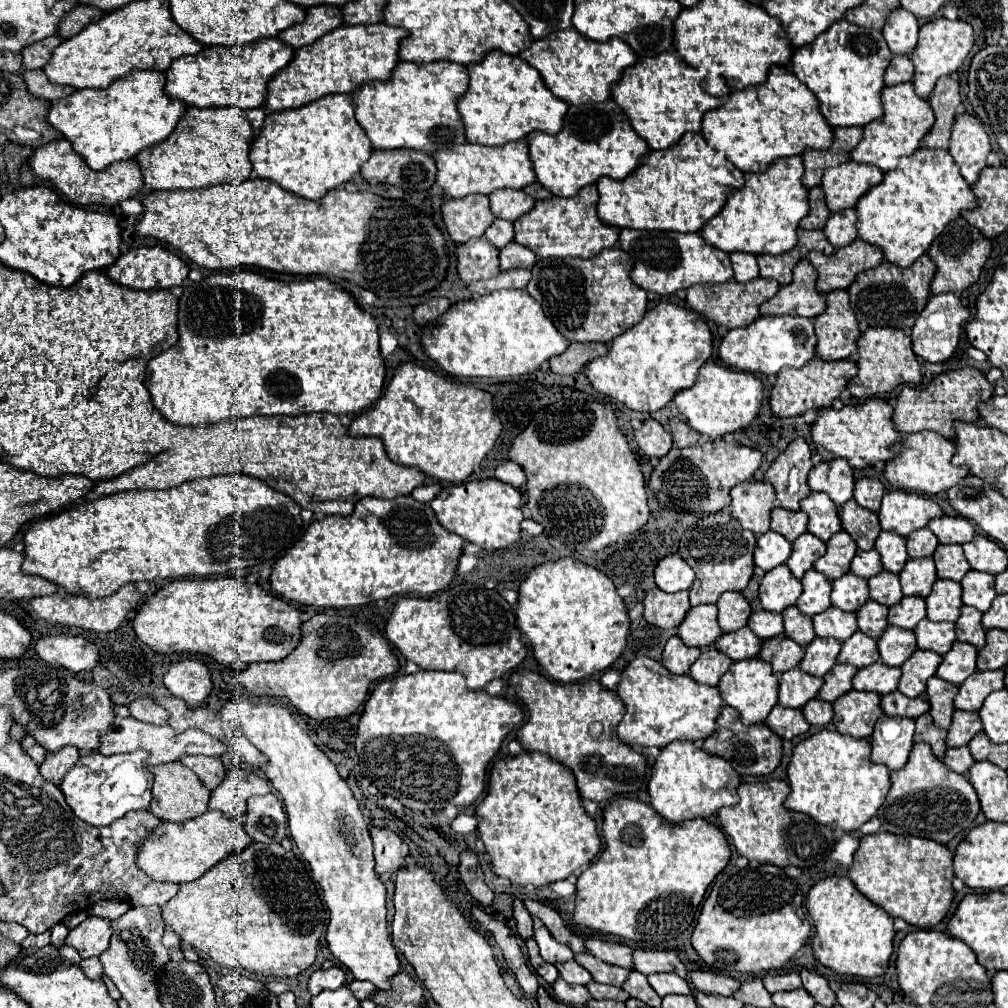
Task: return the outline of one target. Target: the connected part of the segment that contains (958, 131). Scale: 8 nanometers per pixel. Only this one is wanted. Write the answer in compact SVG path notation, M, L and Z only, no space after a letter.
M958 114L952 128L948 152L954 156L956 164L960 166L960 174L968 184L974 184L978 180L980 170L986 166L990 150L990 136L984 130L982 120L972 114Z

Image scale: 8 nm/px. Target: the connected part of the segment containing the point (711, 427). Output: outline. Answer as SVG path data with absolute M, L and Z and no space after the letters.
M712 360L700 368L698 380L692 388L682 390L674 396L674 404L678 406L678 410L686 418L686 422L696 432L706 434L712 440L718 436L748 428L754 422L754 418L758 416L762 400L764 400L764 384L758 376L754 376L750 372L730 370Z

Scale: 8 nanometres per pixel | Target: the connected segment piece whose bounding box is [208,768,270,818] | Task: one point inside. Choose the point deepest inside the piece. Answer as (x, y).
(230, 797)

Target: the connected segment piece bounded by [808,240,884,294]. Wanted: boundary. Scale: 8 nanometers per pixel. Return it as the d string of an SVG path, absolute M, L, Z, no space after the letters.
M854 240L846 248L838 248L832 256L810 252L808 258L818 270L816 288L822 294L828 294L832 290L846 290L860 272L872 270L874 266L884 262L882 250L864 240Z

